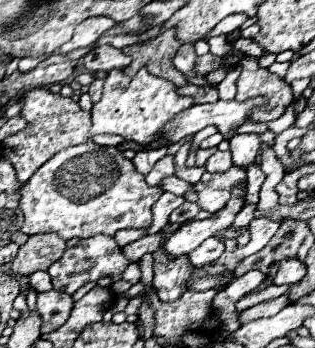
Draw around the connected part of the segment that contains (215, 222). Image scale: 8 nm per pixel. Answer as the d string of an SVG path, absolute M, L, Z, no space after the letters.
M237 185L233 189L233 197L231 201L219 211L215 213L215 217L205 219L205 221L193 221L193 223L185 223L181 225L181 229L177 229L165 243L163 249L169 257L181 257L181 255L189 255L193 249L197 249L205 239L209 239L211 235L227 229L235 215L241 211L243 201L241 201L241 193L243 193L243 185Z

